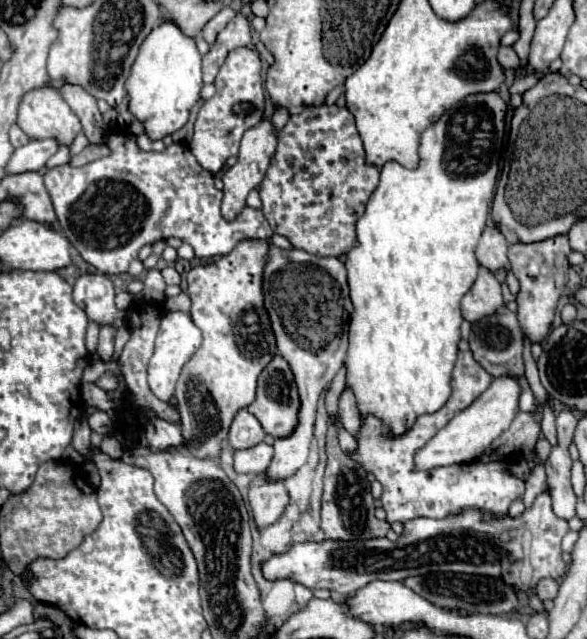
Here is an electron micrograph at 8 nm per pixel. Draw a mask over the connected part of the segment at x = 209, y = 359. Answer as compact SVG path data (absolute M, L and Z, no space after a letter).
M240 241L232 253L220 257L216 263L210 263L206 267L194 267L188 271L188 295L192 299L190 317L194 325L202 331L204 343L200 349L192 355L192 359L184 365L182 375L176 383L176 407L180 413L180 431L184 433L184 445L182 449L196 459L206 457L218 457L222 451L222 443L228 437L230 423L234 415L248 407L254 401L256 395L256 379L262 373L262 369L272 361L272 357L278 353L274 333L270 327L268 313L262 305L262 267L266 263L270 241Z

